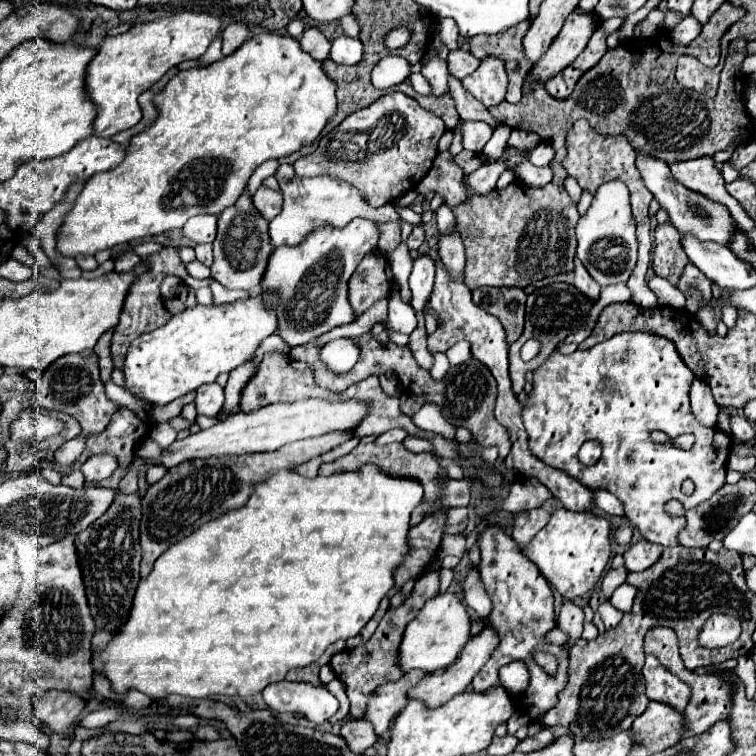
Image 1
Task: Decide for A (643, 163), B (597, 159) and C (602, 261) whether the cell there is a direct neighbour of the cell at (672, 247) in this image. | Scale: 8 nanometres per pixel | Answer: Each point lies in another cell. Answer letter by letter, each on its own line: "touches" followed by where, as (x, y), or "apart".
A: touches (675, 228)
B: touches (651, 248)
C: apart

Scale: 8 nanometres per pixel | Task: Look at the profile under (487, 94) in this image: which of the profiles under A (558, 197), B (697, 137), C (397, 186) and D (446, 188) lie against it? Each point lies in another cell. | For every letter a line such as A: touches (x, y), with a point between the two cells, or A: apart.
A: apart
B: touches (497, 104)
C: apart
D: apart

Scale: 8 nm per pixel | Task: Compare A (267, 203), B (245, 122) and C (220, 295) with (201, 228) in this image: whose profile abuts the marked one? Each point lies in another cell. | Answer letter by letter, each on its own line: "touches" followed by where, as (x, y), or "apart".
A: apart
B: touches (198, 214)
C: apart

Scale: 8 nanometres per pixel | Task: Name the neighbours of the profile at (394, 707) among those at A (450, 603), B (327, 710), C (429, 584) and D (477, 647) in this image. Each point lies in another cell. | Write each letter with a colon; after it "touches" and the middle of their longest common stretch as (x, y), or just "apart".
A: touches (417, 669)
B: apart
C: touches (376, 689)
D: touches (414, 686)

